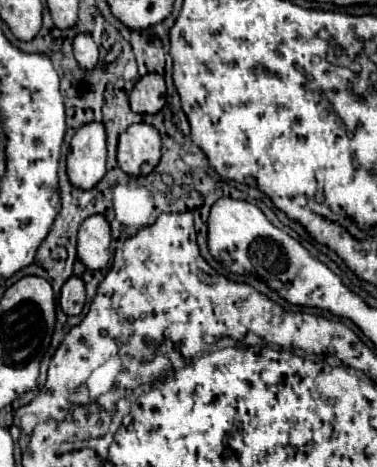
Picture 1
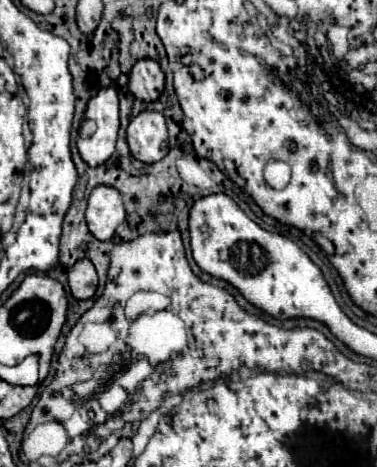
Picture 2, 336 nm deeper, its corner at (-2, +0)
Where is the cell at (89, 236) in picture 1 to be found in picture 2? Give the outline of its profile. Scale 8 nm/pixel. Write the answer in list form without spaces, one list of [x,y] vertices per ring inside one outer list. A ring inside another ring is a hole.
[[[96,185],[88,197],[86,209],[86,223],[90,233],[100,241],[108,241],[124,217],[126,211],[120,191],[110,185]]]

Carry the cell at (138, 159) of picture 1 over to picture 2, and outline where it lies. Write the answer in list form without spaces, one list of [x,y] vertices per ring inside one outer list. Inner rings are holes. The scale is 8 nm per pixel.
[[[142,111],[128,125],[128,145],[142,163],[156,163],[168,153],[166,119],[158,111]]]

